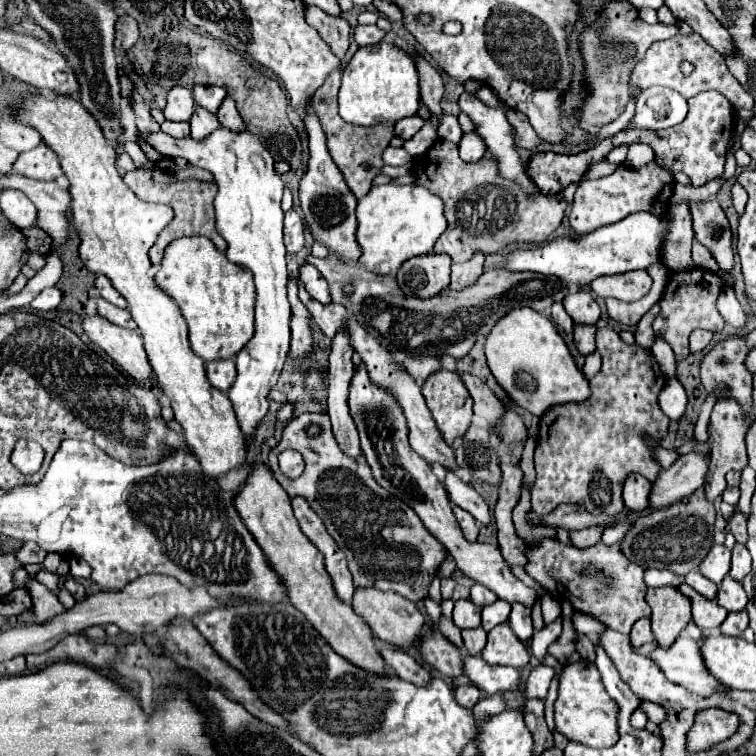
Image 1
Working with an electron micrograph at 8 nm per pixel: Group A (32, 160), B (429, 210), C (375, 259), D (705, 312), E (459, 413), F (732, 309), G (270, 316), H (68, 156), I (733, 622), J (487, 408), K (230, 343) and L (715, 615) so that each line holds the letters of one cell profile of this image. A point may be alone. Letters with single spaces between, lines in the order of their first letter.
A
B C
D
E
F
G
H
I
J
K
L

